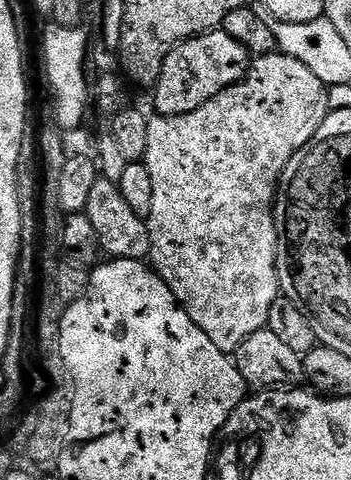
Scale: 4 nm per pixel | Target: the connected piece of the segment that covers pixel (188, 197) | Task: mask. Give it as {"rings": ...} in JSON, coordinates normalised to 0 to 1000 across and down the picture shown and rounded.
{"rings":[[[781,108],[775,113],[749,113],[718,123],[709,140],[709,152],[681,175],[624,192],[578,225],[556,225],[556,233],[533,233],[521,242],[464,242],[447,238],[425,246],[425,265],[419,267],[419,317],[410,325],[410,342],[419,358],[430,358],[430,383],[439,392],[436,415],[430,423],[430,442],[422,450],[425,490],[430,492],[430,517],[425,519],[422,544],[462,583],[487,600],[487,608],[504,621],[504,631],[556,667],[590,700],[601,700],[604,713],[644,733],[670,733],[689,717],[709,706],[718,696],[758,685],[766,677],[766,652],[772,633],[801,613],[801,588],[789,581],[789,550],[795,531],[789,531],[789,504],[795,513],[795,490],[789,485],[789,450],[783,431],[789,427],[789,390],[801,385],[801,369],[840,317],[852,317],[875,298],[892,290],[909,275],[909,258],[920,258],[926,244],[937,240],[940,225],[934,217],[937,190],[852,125],[829,117]]]}

